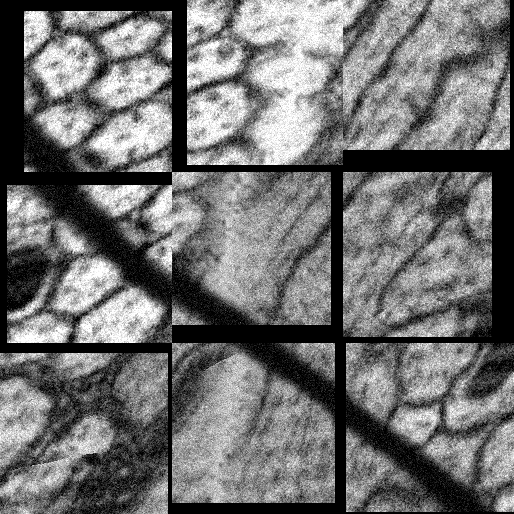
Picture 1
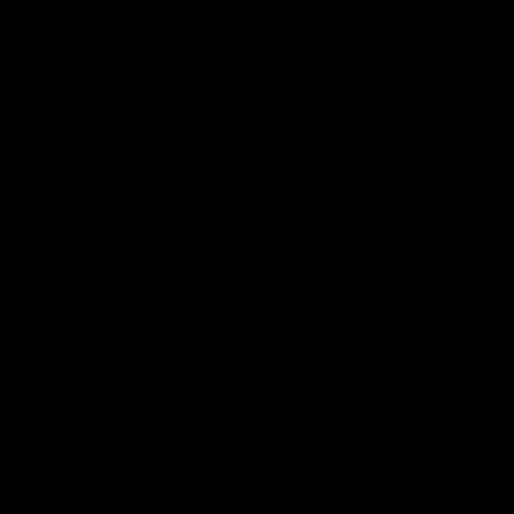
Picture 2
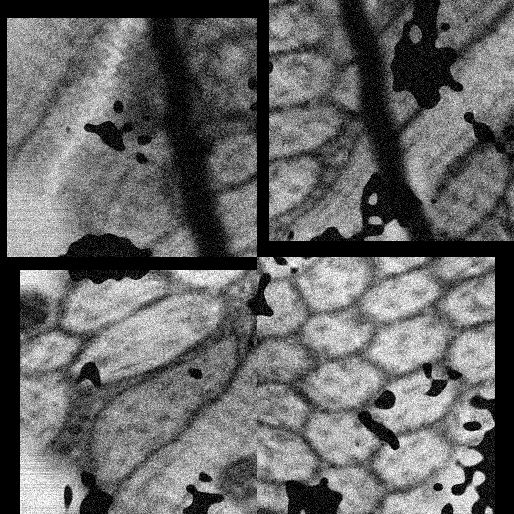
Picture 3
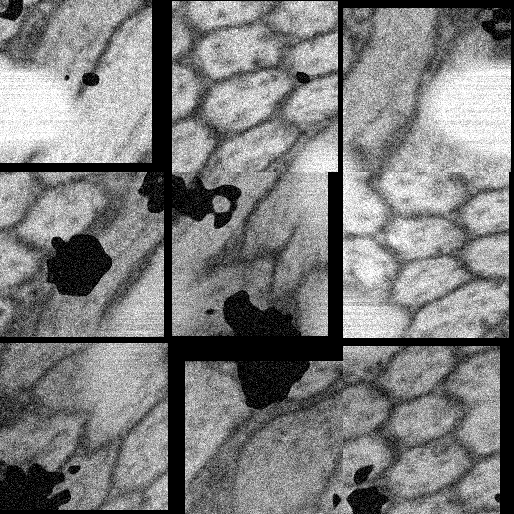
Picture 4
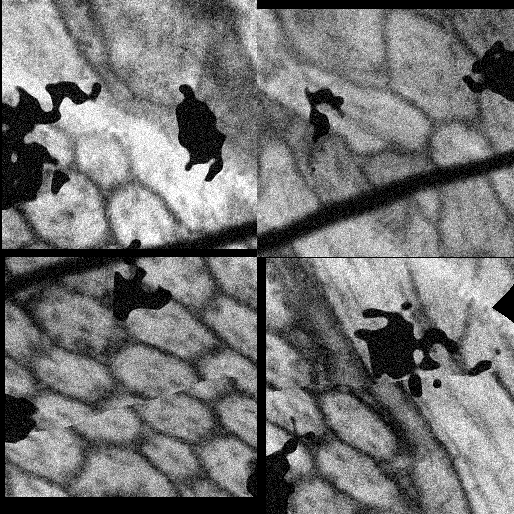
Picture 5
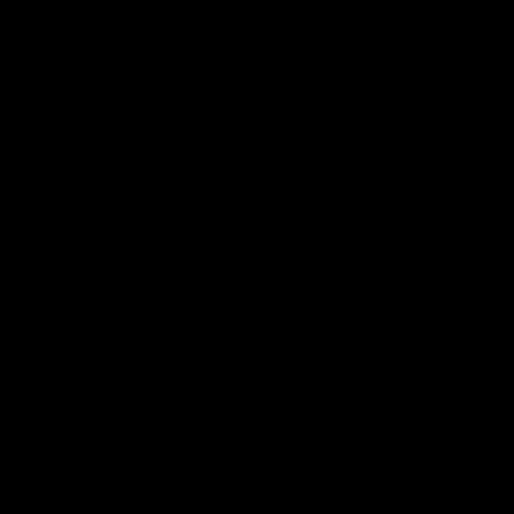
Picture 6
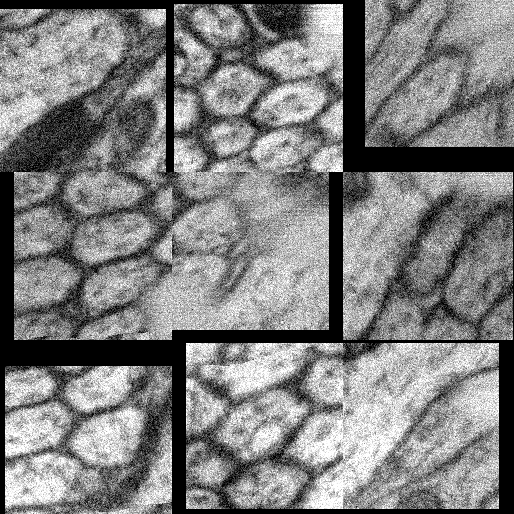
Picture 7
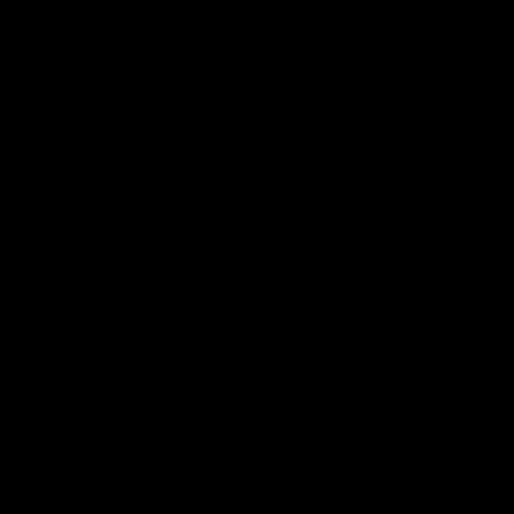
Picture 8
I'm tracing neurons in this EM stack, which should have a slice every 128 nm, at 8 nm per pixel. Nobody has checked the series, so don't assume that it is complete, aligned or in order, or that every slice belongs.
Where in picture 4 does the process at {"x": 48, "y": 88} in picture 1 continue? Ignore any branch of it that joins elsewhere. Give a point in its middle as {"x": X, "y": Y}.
{"x": 417, "y": 369}

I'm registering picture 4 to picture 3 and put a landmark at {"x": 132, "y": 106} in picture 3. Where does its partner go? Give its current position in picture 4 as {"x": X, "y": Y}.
{"x": 9, "y": 357}

